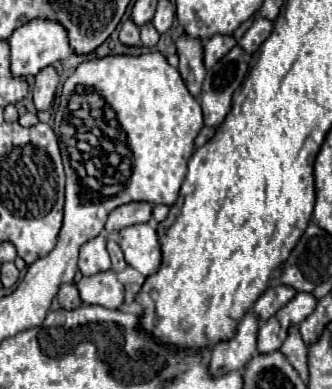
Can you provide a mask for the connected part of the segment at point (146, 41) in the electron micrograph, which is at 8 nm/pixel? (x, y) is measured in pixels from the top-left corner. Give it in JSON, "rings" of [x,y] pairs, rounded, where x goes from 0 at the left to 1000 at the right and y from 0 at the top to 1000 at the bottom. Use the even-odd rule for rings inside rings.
{"rings":[[[443,59],[437,69],[425,69],[425,105],[437,121],[467,121],[479,105],[479,85],[467,80],[467,69],[455,59]]]}

